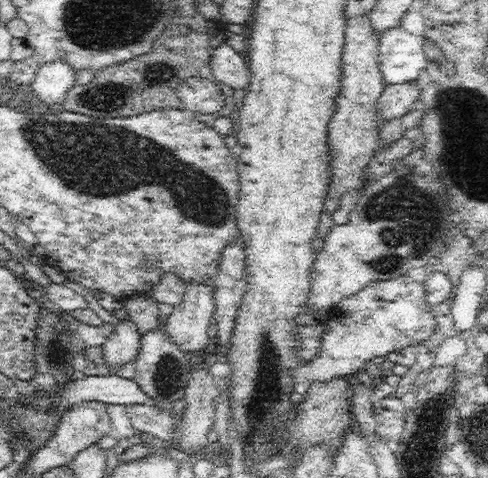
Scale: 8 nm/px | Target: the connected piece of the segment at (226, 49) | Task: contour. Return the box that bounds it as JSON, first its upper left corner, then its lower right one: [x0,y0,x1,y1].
[210,43,250,90]

